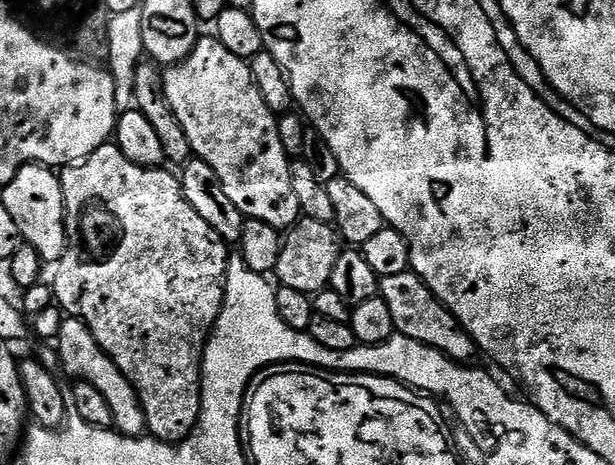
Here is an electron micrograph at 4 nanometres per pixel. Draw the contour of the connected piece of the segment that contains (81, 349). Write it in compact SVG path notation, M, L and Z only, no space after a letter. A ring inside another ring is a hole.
M66 319L60 328L59 345L60 361L72 379L90 383L94 387L98 387L98 391L102 391L102 395L106 395L106 403L110 403L110 411L114 411L115 428L125 437L145 436L148 427L146 415L142 411L134 387L126 379L126 375L122 375L122 371L118 371L114 362L101 351L88 328L81 321Z

